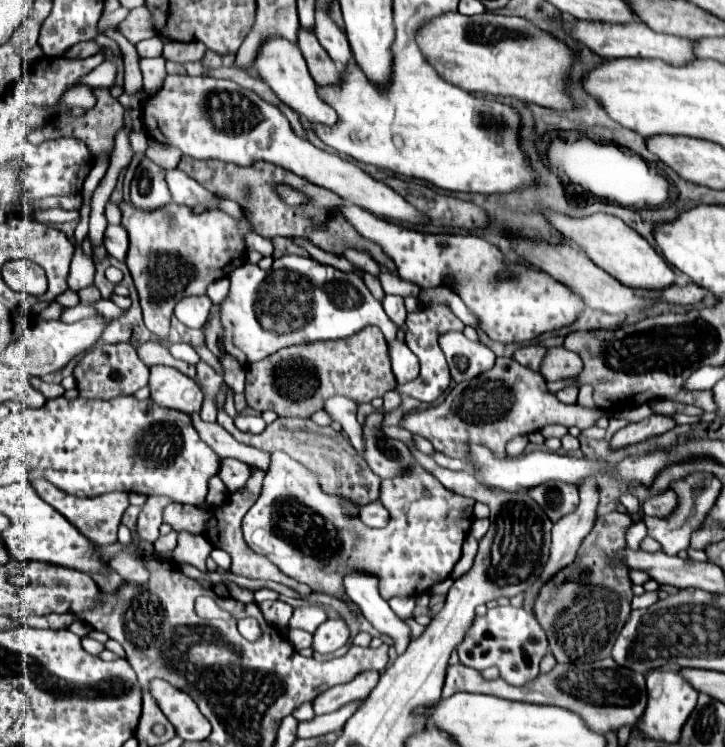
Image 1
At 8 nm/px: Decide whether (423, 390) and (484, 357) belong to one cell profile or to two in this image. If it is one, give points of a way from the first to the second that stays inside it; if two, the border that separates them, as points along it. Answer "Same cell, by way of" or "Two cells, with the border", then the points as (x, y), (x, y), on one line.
Two cells, with the border (452, 380), (445, 354), (441, 351), (440, 348), (439, 337), (442, 337), (444, 334), (447, 334), (448, 332), (463, 332)

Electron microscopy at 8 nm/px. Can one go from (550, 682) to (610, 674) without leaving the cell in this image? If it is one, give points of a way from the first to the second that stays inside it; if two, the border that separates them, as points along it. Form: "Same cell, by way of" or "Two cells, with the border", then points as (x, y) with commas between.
Same cell, by way of (582, 685)

